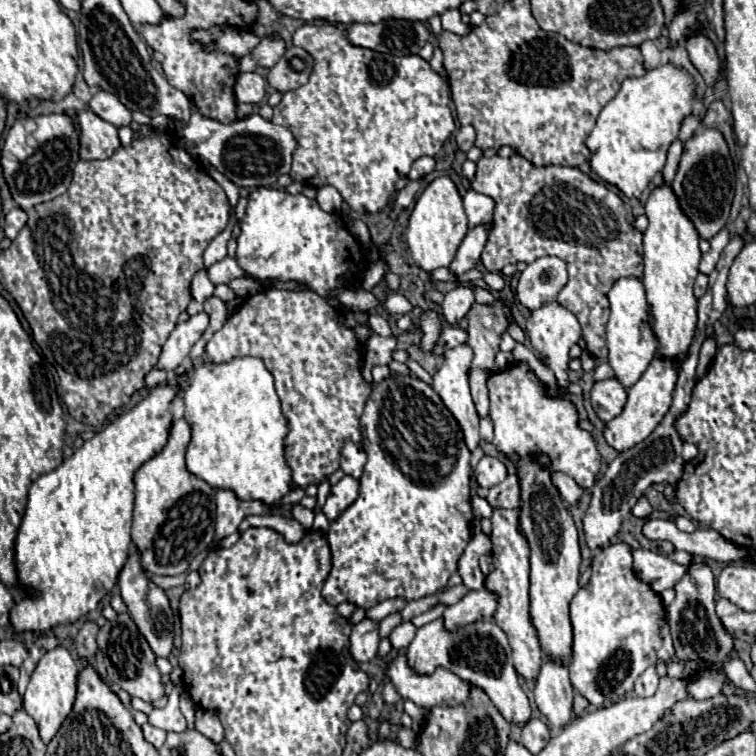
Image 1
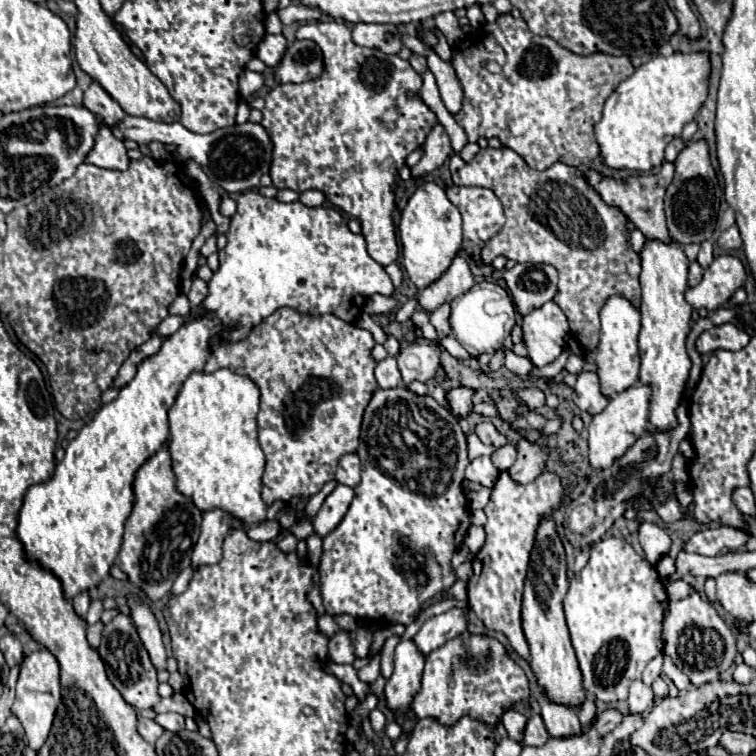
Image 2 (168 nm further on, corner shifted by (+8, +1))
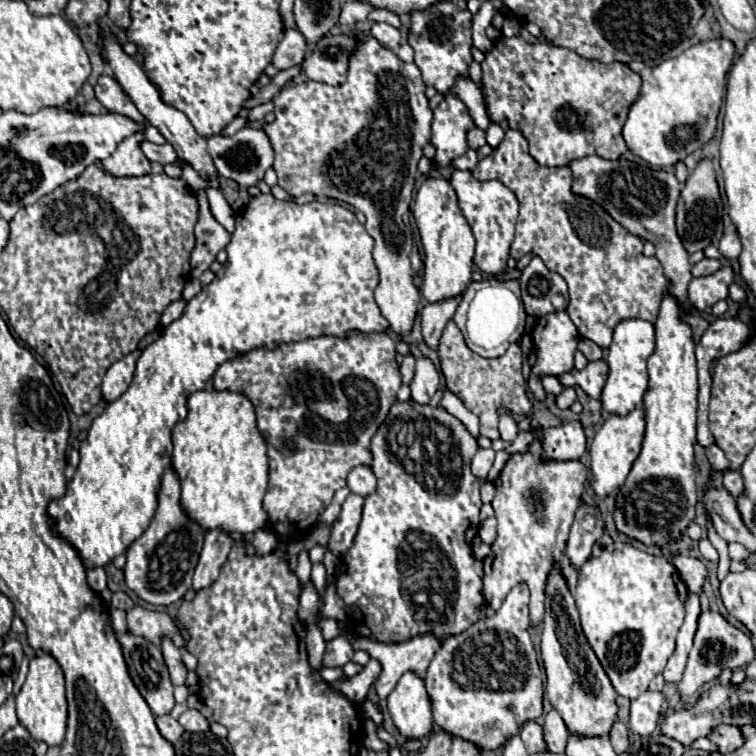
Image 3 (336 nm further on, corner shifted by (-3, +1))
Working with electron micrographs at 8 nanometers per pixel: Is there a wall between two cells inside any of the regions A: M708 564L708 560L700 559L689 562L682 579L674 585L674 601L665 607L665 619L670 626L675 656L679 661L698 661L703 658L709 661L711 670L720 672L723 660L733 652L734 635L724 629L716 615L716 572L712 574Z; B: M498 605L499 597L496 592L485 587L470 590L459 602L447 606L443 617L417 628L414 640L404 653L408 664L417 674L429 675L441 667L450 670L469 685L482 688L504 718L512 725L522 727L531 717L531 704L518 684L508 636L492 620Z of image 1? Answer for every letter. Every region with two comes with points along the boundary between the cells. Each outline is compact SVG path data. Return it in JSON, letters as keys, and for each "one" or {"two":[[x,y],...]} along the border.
{"A":"one","B":{"two":[[443,616],[443,621],[449,627],[463,625],[466,622],[485,617],[491,620]]}}

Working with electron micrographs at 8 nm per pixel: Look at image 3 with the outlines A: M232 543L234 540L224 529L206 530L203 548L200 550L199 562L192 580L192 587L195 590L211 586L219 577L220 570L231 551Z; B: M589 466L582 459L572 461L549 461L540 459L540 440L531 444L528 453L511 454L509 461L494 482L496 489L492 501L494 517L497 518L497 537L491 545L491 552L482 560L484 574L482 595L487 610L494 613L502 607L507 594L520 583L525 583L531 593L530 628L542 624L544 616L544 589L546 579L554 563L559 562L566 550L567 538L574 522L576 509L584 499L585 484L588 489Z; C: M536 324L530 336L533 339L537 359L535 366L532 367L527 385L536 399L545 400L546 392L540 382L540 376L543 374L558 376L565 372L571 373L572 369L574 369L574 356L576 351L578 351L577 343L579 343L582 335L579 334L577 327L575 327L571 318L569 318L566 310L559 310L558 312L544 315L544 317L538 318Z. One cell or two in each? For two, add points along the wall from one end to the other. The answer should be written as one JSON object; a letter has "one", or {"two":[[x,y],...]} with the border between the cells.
{"A":"one","B":"one","C":"one"}

